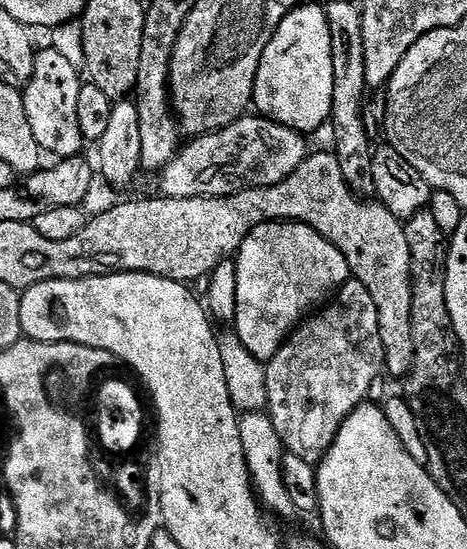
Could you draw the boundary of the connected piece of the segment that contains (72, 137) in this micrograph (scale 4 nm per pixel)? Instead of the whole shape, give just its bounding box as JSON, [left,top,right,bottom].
[22,49,84,160]

